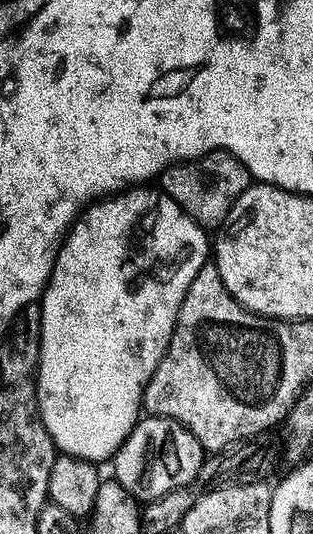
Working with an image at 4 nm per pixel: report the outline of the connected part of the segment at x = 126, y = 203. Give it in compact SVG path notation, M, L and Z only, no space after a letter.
M148 185L133 187L103 200L99 205L89 206L81 214L64 236L64 242L61 243L60 251L52 266L52 276L48 279L48 285L44 288L44 294L38 303L40 363L36 367L36 405L40 419L55 443L57 452L87 459L88 462L97 465L103 464L103 459L111 460L115 456L117 449L126 441L126 437L141 418L144 385L150 381L156 366L166 353L172 331L176 327L178 309L190 289L190 281L198 277L198 269L202 269L210 259L210 239L209 236L208 239L204 236L207 235L205 228L199 227L170 196L164 194L163 190L151 191L150 188Z

